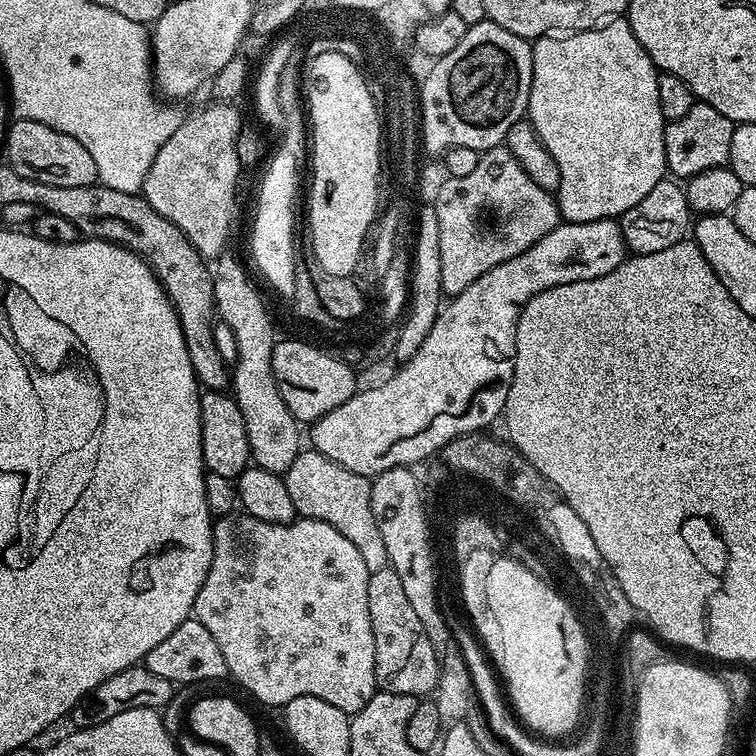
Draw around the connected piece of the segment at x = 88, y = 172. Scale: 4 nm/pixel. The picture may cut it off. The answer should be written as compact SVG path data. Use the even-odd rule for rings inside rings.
M13 119L7 126L8 156L6 162L22 178L34 178L34 182L46 182L46 186L90 186L97 183L94 158L90 158L86 146L62 134L62 130L50 130L42 122Z

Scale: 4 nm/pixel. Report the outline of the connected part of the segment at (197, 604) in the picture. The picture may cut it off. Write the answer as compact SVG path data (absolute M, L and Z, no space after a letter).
M247 514L221 516L212 526L212 561L206 582L202 582L198 598L194 598L192 616L202 622L202 626L210 630L214 642L218 642L218 650L222 650L222 658L226 658L228 676L236 679L254 699L264 704L283 706L294 698L309 696L322 698L322 702L330 702L330 706L338 706L338 710L354 714L362 710L362 706L366 706L366 702L370 702L372 695L378 691L374 674L374 630L370 626L370 602L366 602L368 577L365 559L357 546L324 521L297 518L292 524L274 525Z

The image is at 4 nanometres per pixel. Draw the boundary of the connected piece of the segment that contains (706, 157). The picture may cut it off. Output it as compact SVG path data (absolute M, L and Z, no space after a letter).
M698 102L690 106L683 118L670 120L664 126L664 166L677 181L687 182L706 170L723 168L730 158L730 138L736 124L714 106Z

